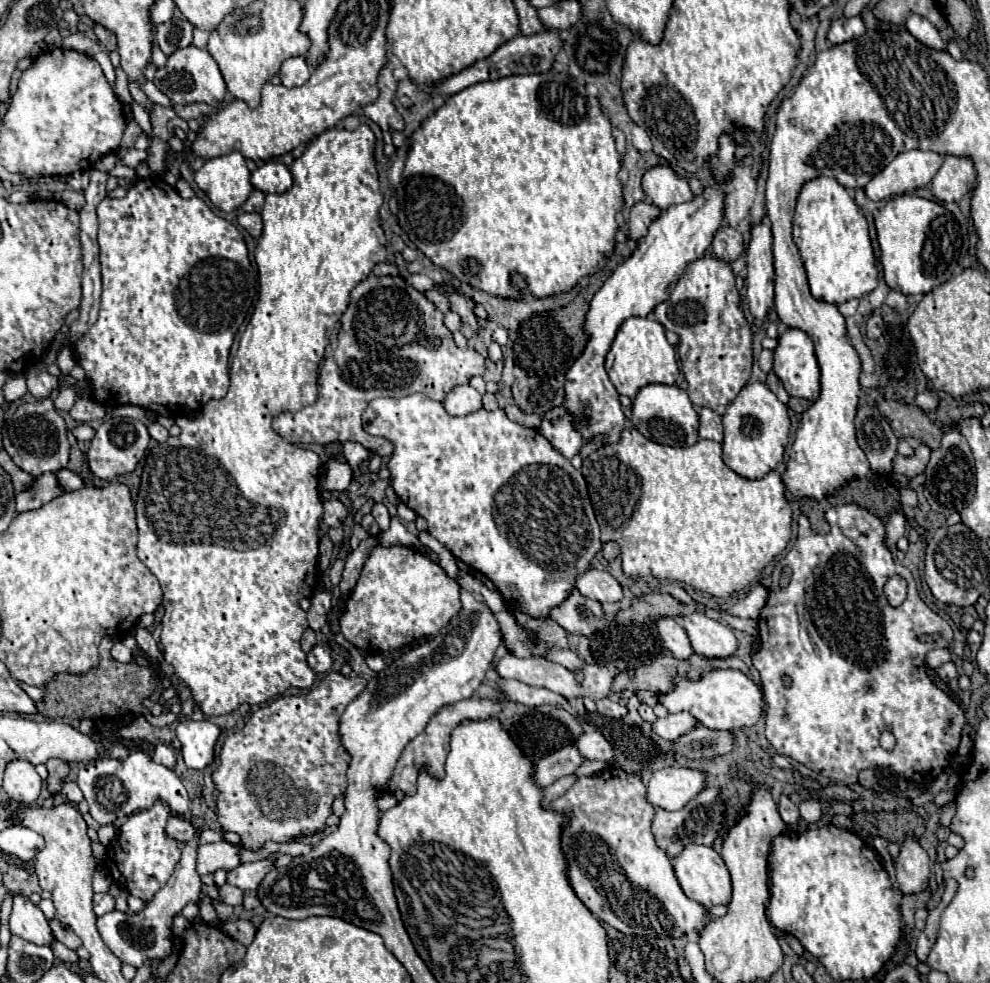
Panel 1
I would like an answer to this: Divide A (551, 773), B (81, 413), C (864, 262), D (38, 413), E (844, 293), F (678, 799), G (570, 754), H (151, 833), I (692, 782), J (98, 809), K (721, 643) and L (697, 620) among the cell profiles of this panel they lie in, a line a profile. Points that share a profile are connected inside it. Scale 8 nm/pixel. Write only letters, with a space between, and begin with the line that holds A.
A G
B
C E
D
F I
H
J
K L

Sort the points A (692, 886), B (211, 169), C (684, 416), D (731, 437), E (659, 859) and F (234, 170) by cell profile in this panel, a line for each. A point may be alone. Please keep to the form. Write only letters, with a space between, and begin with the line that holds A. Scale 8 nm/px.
A
B F
C
D
E

